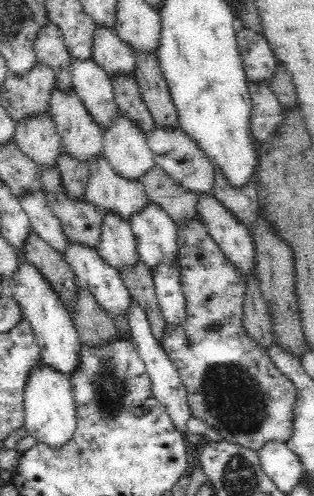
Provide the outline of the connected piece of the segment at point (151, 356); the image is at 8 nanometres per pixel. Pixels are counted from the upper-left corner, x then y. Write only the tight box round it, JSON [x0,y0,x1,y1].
[126,302,193,437]

